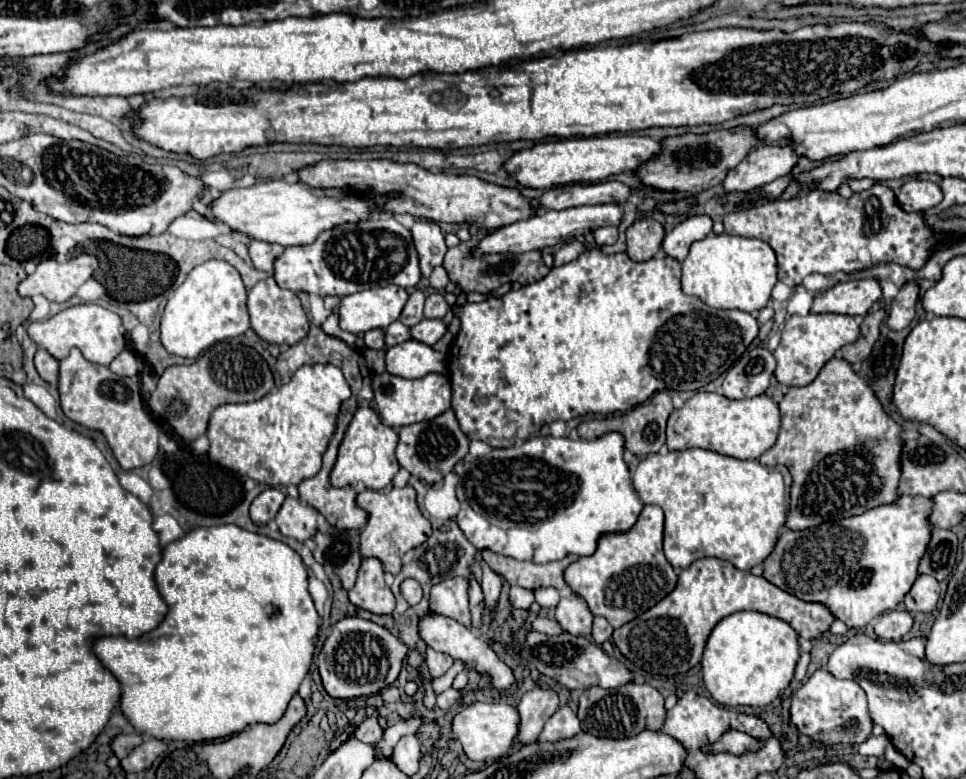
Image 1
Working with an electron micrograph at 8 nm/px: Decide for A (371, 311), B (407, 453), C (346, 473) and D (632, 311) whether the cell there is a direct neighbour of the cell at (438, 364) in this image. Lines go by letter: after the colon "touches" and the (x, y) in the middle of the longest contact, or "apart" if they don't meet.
A: apart
B: apart
C: apart
D: touches (447, 364)

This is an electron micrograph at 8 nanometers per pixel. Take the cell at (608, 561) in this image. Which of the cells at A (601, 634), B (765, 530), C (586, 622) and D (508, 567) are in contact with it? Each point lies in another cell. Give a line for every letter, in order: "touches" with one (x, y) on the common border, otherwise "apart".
A: touches (606, 620)
B: touches (663, 534)
C: touches (584, 600)
D: touches (566, 568)

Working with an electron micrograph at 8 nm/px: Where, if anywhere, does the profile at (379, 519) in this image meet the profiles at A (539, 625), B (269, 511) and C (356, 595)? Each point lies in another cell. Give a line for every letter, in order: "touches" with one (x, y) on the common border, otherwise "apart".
A: apart
B: apart
C: touches (377, 558)

